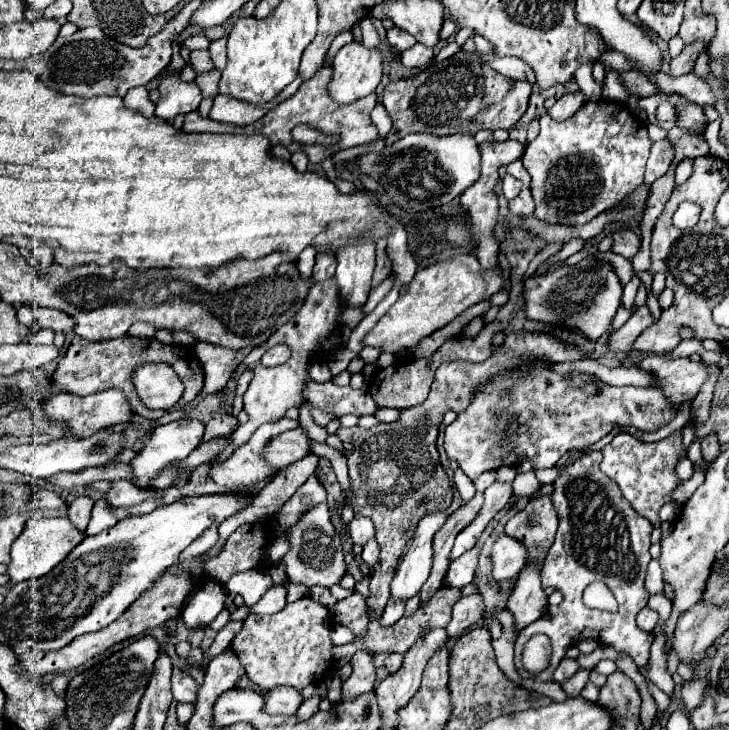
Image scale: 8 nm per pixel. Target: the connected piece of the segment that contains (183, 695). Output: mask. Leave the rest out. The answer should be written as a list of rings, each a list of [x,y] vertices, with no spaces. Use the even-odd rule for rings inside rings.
[[[173,666],[172,696],[174,696],[178,702],[194,704],[196,694],[198,694],[198,684],[196,684],[196,680],[192,680],[186,672],[182,672],[178,667]]]

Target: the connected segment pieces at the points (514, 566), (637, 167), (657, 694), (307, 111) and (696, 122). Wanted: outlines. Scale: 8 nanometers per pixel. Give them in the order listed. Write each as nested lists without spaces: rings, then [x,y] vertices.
[[[500,536],[492,546],[492,576],[494,580],[504,580],[516,576],[526,564],[524,546],[510,536]]]
[[[598,100],[584,102],[582,108],[564,122],[552,120],[548,114],[540,118],[540,134],[536,140],[526,144],[522,164],[528,170],[532,182],[532,198],[534,198],[534,216],[548,224],[566,224],[580,226],[590,222],[600,212],[606,212],[620,204],[626,194],[636,190],[644,182],[644,168],[650,154],[652,140],[648,138],[646,124],[638,122],[638,118],[624,108],[624,104]]]
[[[646,678],[646,682],[648,682],[648,690],[650,690],[650,694],[654,696],[654,700],[656,700],[656,704],[658,704],[658,710],[660,710],[660,712],[666,712],[672,700],[670,700],[658,686],[654,686],[648,678]]]
[[[320,68],[310,80],[304,80],[302,86],[298,88],[298,92],[294,96],[290,96],[288,100],[280,102],[278,106],[274,106],[270,112],[266,112],[258,122],[254,122],[252,126],[234,126],[234,124],[222,124],[222,122],[214,122],[210,118],[202,118],[198,112],[190,112],[184,116],[184,130],[186,132],[224,132],[224,134],[264,134],[270,138],[272,144],[284,144],[290,152],[298,150],[298,144],[292,140],[292,128],[298,124],[308,124],[310,128],[322,132],[322,134],[338,134],[340,136],[340,144],[332,146],[332,148],[324,148],[324,146],[304,146],[304,152],[308,154],[312,164],[320,164],[322,160],[326,160],[328,156],[352,148],[352,146],[360,146],[360,144],[370,144],[376,140],[376,126],[370,120],[370,112],[376,106],[376,94],[366,96],[364,100],[356,100],[356,104],[350,106],[340,106],[340,104],[332,104],[332,100],[328,100],[328,90],[326,84],[332,76],[330,68]]]
[[[660,90],[658,94],[666,94],[668,102],[676,108],[676,126],[690,132],[690,134],[696,134],[696,136],[702,136],[706,126],[708,126],[708,118],[704,116],[704,110],[702,106],[678,96],[676,92],[664,92]]]

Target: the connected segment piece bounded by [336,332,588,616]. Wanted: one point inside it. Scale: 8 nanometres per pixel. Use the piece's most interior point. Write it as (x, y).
(393, 466)

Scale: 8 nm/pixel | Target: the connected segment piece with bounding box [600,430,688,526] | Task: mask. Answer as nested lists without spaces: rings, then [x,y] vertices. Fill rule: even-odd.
[[[682,430],[670,434],[668,438],[654,442],[654,444],[646,444],[646,442],[636,440],[630,434],[622,432],[610,444],[606,444],[602,448],[602,454],[604,454],[604,460],[600,462],[600,470],[618,482],[624,498],[632,504],[632,508],[638,514],[642,514],[654,526],[660,526],[658,510],[664,504],[672,502],[672,492],[682,482],[676,476],[678,460],[688,454],[688,446],[682,444]]]

